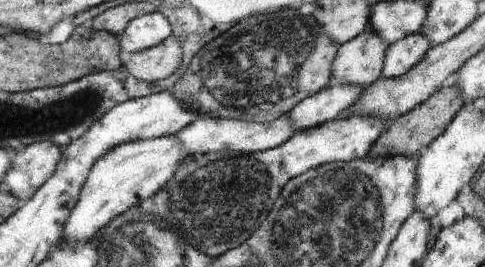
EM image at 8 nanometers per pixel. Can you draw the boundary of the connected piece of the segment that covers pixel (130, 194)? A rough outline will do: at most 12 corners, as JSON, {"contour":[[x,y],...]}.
{"contour":[[173,135],[93,164],[63,239],[93,240],[153,197],[189,152]]}

